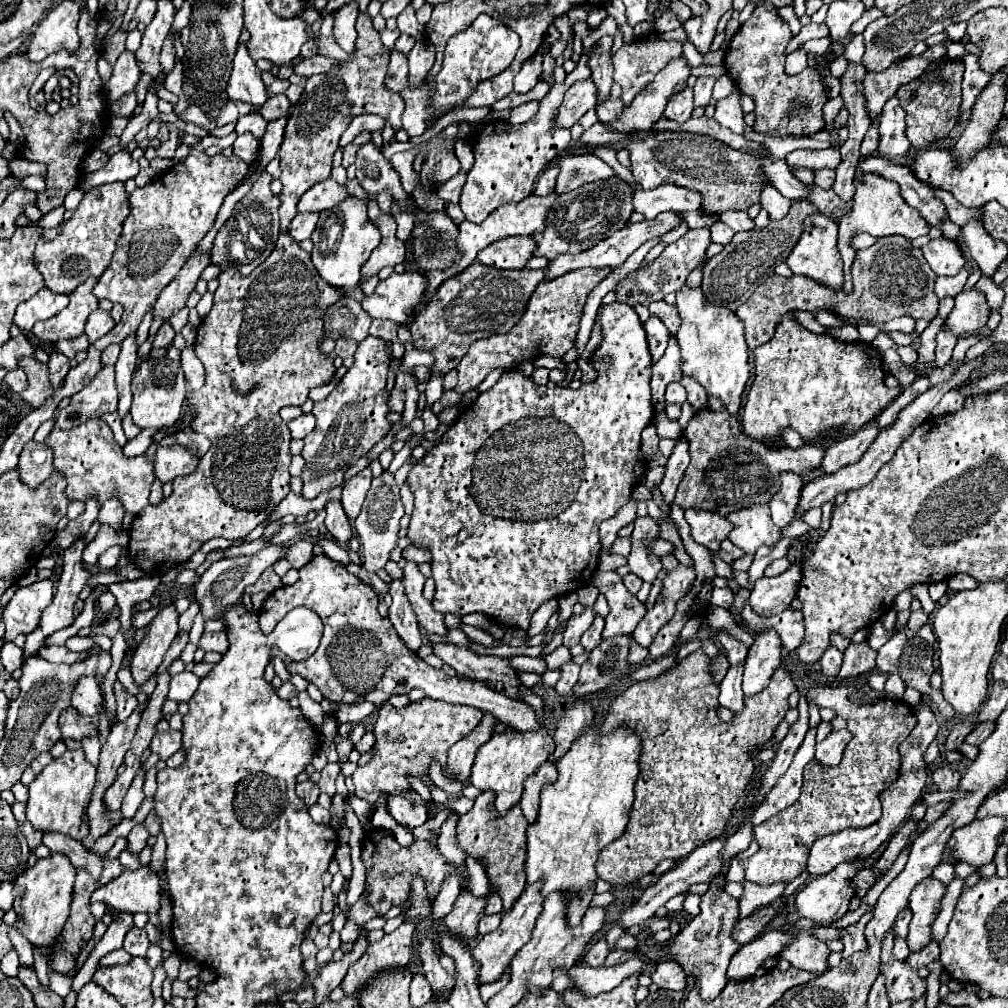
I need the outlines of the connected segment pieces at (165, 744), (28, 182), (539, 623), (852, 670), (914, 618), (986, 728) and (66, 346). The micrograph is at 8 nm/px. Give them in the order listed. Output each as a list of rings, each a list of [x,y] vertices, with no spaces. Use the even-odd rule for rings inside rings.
[[[168,729],[168,731],[164,731],[164,733],[156,733],[156,735],[154,735],[152,745],[150,745],[150,751],[156,753],[162,761],[166,761],[166,759],[168,759],[170,755],[174,755],[180,747],[182,747],[180,731]]]
[[[30,175],[30,177],[26,177],[26,179],[22,179],[22,185],[20,187],[24,187],[24,189],[32,189],[32,191],[46,191],[46,181],[42,179],[42,177],[34,177],[34,175]]]
[[[550,599],[543,603],[533,614],[530,627],[527,630],[530,638],[541,633],[547,626],[549,618],[559,610],[557,599]]]
[[[860,643],[860,645],[850,645],[844,651],[844,663],[842,669],[838,673],[840,679],[844,677],[856,677],[860,673],[870,673],[876,669],[876,649],[868,647],[868,643]]]
[[[919,609],[913,613],[911,613],[910,618],[907,623],[907,627],[916,631],[922,627],[922,625],[928,622],[928,615],[923,612],[923,609]]]
[[[978,723],[978,727],[966,737],[966,743],[980,745],[988,735],[992,735],[994,729],[996,729],[996,723]]]
[[[80,335],[80,337],[76,337],[76,339],[68,339],[68,341],[56,341],[54,343],[54,351],[58,351],[58,353],[62,353],[62,355],[66,355],[68,359],[72,359],[78,351],[84,351],[84,349],[88,349],[88,339],[86,339],[86,335]]]

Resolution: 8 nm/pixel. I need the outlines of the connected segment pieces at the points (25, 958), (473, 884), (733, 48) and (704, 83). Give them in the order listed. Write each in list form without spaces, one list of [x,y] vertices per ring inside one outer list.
[[[9,927],[9,938],[18,953],[21,966],[32,967],[34,958],[31,943],[14,927]]]
[[[470,855],[466,857],[466,866],[469,869],[469,880],[467,888],[477,897],[485,896],[489,893],[489,881],[482,866]]]
[[[758,3],[750,19],[742,23],[732,37],[724,57],[724,67],[740,91],[750,95],[756,103],[756,121],[752,125],[756,133],[778,137],[814,137],[824,129],[822,107],[828,103],[826,85],[820,71],[810,65],[798,75],[784,73],[786,45],[790,39],[792,31],[788,23],[778,15],[778,9],[772,3]]]
[[[698,77],[694,85],[694,105],[696,107],[706,107],[710,97],[712,97],[712,87],[714,87],[714,77]]]

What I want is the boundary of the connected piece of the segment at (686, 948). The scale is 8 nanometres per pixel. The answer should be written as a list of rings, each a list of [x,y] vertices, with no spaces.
[[[730,863],[720,877],[714,877],[714,881],[710,883],[710,889],[702,895],[700,913],[672,939],[672,945],[670,945],[670,957],[676,959],[688,975],[692,975],[692,971],[694,971],[696,973],[694,977],[700,979],[700,991],[702,991],[704,999],[714,999],[720,995],[722,987],[726,985],[728,963],[740,947],[730,937],[730,927],[736,923],[736,919],[740,915],[740,905],[738,905],[738,899],[724,895],[728,869],[730,869]]]

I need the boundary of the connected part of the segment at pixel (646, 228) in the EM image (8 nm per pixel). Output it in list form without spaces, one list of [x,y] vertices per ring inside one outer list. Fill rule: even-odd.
[[[662,213],[662,215],[658,215],[656,219],[644,219],[644,221],[640,221],[640,223],[626,225],[624,229],[620,229],[620,231],[616,231],[614,235],[602,239],[598,245],[590,247],[588,251],[582,251],[582,253],[576,253],[576,255],[572,255],[572,253],[562,253],[562,255],[558,255],[558,257],[552,261],[552,265],[550,265],[548,273],[546,273],[546,279],[554,279],[554,277],[560,277],[560,275],[568,273],[568,271],[582,269],[582,267],[618,267],[618,265],[622,265],[622,263],[626,261],[626,257],[632,255],[642,243],[646,243],[648,239],[654,239],[654,237],[662,237],[666,231],[674,229],[674,227],[680,223],[680,219],[682,219],[682,217],[678,217],[678,215],[674,215],[674,213]]]

